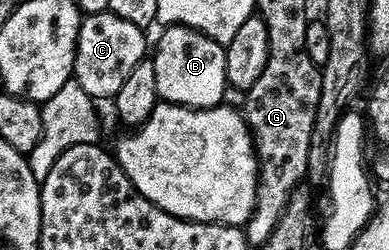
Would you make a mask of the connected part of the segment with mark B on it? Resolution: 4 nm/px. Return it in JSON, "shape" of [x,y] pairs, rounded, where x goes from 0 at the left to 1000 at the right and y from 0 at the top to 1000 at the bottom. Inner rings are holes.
{"shape":[[[427,104],[419,124],[406,152],[406,188],[391,200],[409,396],[450,408],[458,424],[499,424],[509,440],[563,420],[573,404],[571,372],[586,360],[581,192],[488,104]]]}

